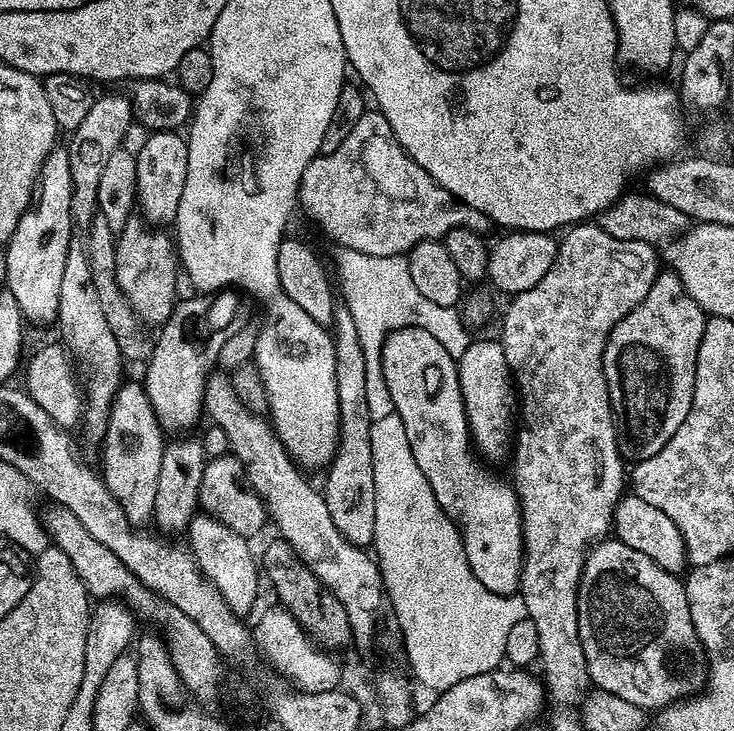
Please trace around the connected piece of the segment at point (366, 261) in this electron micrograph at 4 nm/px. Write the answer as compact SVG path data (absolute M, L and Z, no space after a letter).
M340 248L337 253L334 276L343 307L350 310L350 318L354 318L354 327L358 330L358 342L362 344L362 355L366 358L366 402L370 402L372 419L377 420L396 410L382 374L384 340L400 328L427 330L430 302L422 298L418 286L414 286L414 281L410 279L408 261L404 256L358 254L358 250L349 248Z

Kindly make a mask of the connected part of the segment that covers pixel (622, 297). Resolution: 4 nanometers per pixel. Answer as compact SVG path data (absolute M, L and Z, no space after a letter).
M581 222L571 225L564 234L564 237L562 235L559 237L556 245L554 266L550 266L550 270L546 270L542 282L538 282L538 286L530 286L530 290L519 292L518 295L507 301L509 304L508 309L504 312L504 329L498 333L498 339L504 345L508 369L512 371L514 387L518 393L518 431L514 436L514 461L516 460L514 487L516 497L520 499L520 517L524 535L524 568L520 571L518 595L528 611L527 619L532 620L538 629L538 650L540 651L538 668L541 668L539 671L542 673L543 681L550 689L551 699L553 696L556 700L572 700L575 696L580 698L589 691L590 681L586 654L582 650L582 642L578 634L576 599L580 589L580 575L584 569L584 558L588 554L588 549L607 533L604 531L612 528L612 515L616 509L616 503L626 492L626 468L624 472L626 461L618 450L616 418L612 414L612 403L604 373L606 342L610 338L610 330L614 330L614 326L618 326L618 322L622 322L622 318L626 318L626 314L630 314L630 310L634 310L634 306L638 306L638 302L642 302L642 298L646 298L646 294L650 294L650 286L654 286L658 275L658 267L656 268L658 252L651 244L622 242L622 238L613 238L612 235L606 234L606 230L602 230L599 223L596 222Z

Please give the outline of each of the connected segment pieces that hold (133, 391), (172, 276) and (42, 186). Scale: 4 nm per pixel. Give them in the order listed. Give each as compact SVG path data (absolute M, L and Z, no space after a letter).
M121 383L112 409L108 412L108 426L102 441L102 475L110 494L114 494L118 506L122 506L126 518L134 526L147 525L153 519L154 498L157 497L158 474L165 445L166 432L151 408L143 383Z
M132 215L126 226L115 237L117 258L117 284L134 316L145 325L161 326L170 318L178 301L178 249L167 231L149 226L139 215Z
M57 146L52 153L44 159L44 165L40 171L40 179L34 197L32 207L22 214L18 226L12 237L6 241L3 249L3 256L6 258L6 274L3 276L3 283L6 291L14 294L14 302L18 302L20 315L24 317L29 325L52 324L58 314L58 294L62 287L62 273L66 270L66 254L74 246L72 232L74 225L70 214L70 202L72 201L72 175L70 174L70 158L68 149L64 146Z

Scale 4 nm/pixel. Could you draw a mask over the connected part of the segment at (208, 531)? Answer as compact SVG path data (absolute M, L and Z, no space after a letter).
M196 514L193 517L188 524L186 537L191 554L200 566L201 575L220 591L230 610L237 614L250 611L260 592L260 580L262 584L257 557L256 560L252 557L252 548L248 545L251 543L245 537L234 534L230 526L222 526L222 522L207 514Z

